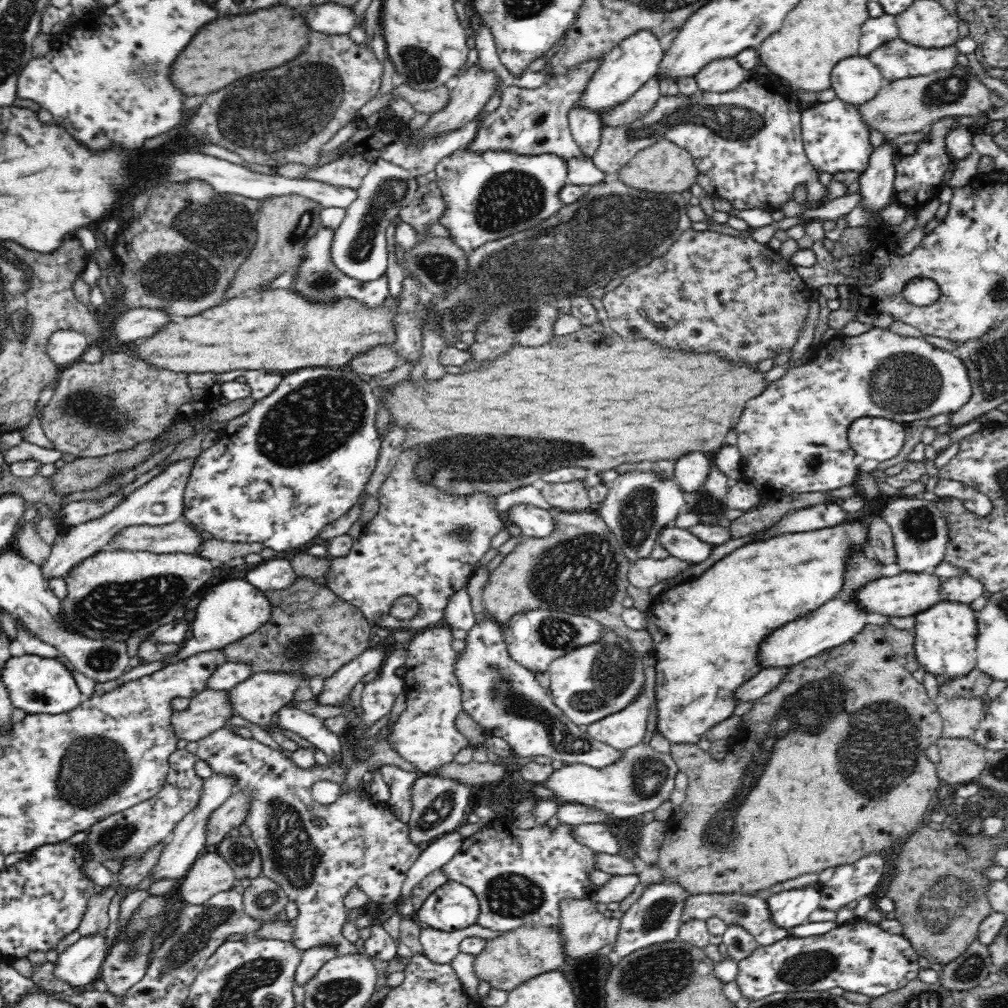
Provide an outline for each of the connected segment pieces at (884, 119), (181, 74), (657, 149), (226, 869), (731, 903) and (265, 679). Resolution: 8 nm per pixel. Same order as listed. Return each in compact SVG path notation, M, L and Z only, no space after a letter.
M960 65L952 70L942 70L939 73L926 76L916 76L887 82L874 95L872 100L866 104L858 105L858 115L861 121L869 128L888 137L902 136L902 134L914 134L925 128L932 127L932 124L940 122L949 117L976 117L986 118L991 110L994 109L992 98L990 98L991 89L986 87L978 79L978 75L972 69L961 67Z
M284 5L246 16L218 18L200 28L184 52L172 62L170 82L186 96L218 92L240 76L270 70L296 58L308 46L309 32L298 11Z
M669 140L656 142L654 146L648 146L640 150L630 162L619 168L615 178L620 179L626 186L643 190L644 192L654 192L658 194L682 194L686 190L691 190L696 182L698 171L696 170L692 155Z
M202 852L182 880L181 894L192 904L202 904L217 892L234 886L235 872L217 852Z
M738 893L690 894L683 911L682 922L691 918L698 918L705 921L710 916L718 916L718 918L724 920L727 926L736 924L736 921L738 921L741 926L749 930L759 945L762 946L774 944L778 940L783 940L790 936L786 928L781 928L772 922L768 901L761 897L746 897L746 895L738 895Z
M269 672L252 673L246 680L227 690L227 703L234 716L240 716L240 718L263 728L269 727L272 716L293 699L294 691L301 682L301 676L297 676L297 674L293 676L293 674L270 674Z

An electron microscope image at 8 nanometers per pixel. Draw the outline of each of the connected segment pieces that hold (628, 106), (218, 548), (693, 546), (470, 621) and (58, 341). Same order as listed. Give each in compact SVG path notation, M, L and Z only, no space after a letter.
M657 74L646 84L643 84L628 101L624 102L622 107L613 111L608 117L604 116L603 125L617 125L640 118L642 114L646 114L656 104L660 95L660 83Z
M204 540L200 556L217 564L229 565L233 558L243 558L248 554L260 554L265 546L261 542L224 542L223 540Z
M670 524L664 526L657 536L658 544L669 552L669 556L698 564L710 556L712 545L702 542L686 529Z
M468 588L456 590L450 598L447 599L446 608L442 623L456 630L468 630L476 624L476 614L472 607L472 598Z
M60 330L53 332L48 342L48 354L55 363L72 364L81 360L86 352L87 336L75 330Z

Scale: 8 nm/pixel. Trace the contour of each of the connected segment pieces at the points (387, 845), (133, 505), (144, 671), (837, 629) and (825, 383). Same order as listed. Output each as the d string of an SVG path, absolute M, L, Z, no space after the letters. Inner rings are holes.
M402 646L392 647L388 658L379 671L374 682L366 683L362 692L359 706L363 713L360 715L360 724L351 728L341 737L340 752L337 757L328 757L328 763L322 765L314 763L308 768L298 766L283 749L272 748L252 738L244 738L230 732L229 728L222 728L200 739L195 752L197 760L209 764L213 774L233 778L234 793L245 792L249 800L244 825L249 828L252 840L256 843L261 856L261 875L268 877L280 887L290 902L296 904L298 915L292 944L301 951L310 947L328 944L339 946L341 955L358 954L355 945L348 943L342 935L343 925L346 923L348 909L344 907L343 898L352 890L360 890L368 897L368 901L377 904L392 904L398 902L402 896L402 886L406 880L408 870L424 849L416 846L409 839L409 826L395 819L388 805L381 801L374 801L372 797L356 787L344 789L344 782L348 778L350 768L358 762L357 750L361 749L361 742L371 728L390 713L399 694L404 693L405 682L403 677L394 674L394 670L403 666L407 658L408 649ZM316 782L333 782L340 787L336 802L327 807L320 806L312 798L312 786Z
M182 458L166 467L166 470L152 481L134 491L114 510L99 519L74 526L65 535L58 535L50 545L47 561L42 564L42 573L49 580L51 577L62 577L69 568L85 558L100 552L106 544L112 542L120 532L132 526L163 526L179 521L184 509L184 496L190 474L196 465L197 458Z
M245 579L218 580L213 581L202 591L201 600L195 609L195 619L191 624L192 638L182 643L182 648L176 656L160 662L141 662L135 668L124 672L122 676L108 682L99 682L95 684L94 695L102 695L110 692L121 685L142 676L153 674L166 664L178 663L184 659L190 658L200 652L212 652L212 650L222 650L227 644L232 644L243 636L252 634L258 630L269 617L270 605L264 597L264 592L248 583Z
M869 557L858 558L856 564L852 566L850 578L846 580L846 592L840 594L838 598L830 600L828 604L824 604L822 608L814 610L799 619L784 624L780 628L776 628L770 635L764 637L758 645L755 659L759 664L759 670L768 670L768 668L790 668L796 664L804 662L806 659L818 656L820 652L827 651L829 648L840 646L843 642L850 640L855 634L858 634L866 624L866 616L863 610L857 607L853 601L854 590L860 588L864 582L872 580L872 578L882 578L879 574L881 564L877 564L877 560L871 560Z
M870 328L866 332L860 333L855 337L841 336L830 342L823 344L823 348L818 352L818 356L808 362L808 364L798 364L788 371L778 380L770 383L764 392L744 406L742 416L734 427L737 434L737 446L740 449L743 459L743 479L758 489L762 495L769 497L771 500L779 500L785 495L796 495L803 493L824 493L830 490L836 490L850 486L856 480L860 472L855 467L852 460L856 455L854 450L849 446L847 439L847 430L850 424L860 417L884 417L888 420L896 421L900 424L907 424L919 418L931 418L936 414L944 412L956 412L963 404L966 404L971 397L971 384L967 368L964 366L962 359L946 350L936 347L934 344L926 341L922 337L901 336L889 329Z

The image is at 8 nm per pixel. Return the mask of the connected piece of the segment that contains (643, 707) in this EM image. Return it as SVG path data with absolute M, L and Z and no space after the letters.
M644 692L626 710L616 712L588 726L587 734L614 750L626 750L643 743L648 734L648 718L654 700L647 700Z

